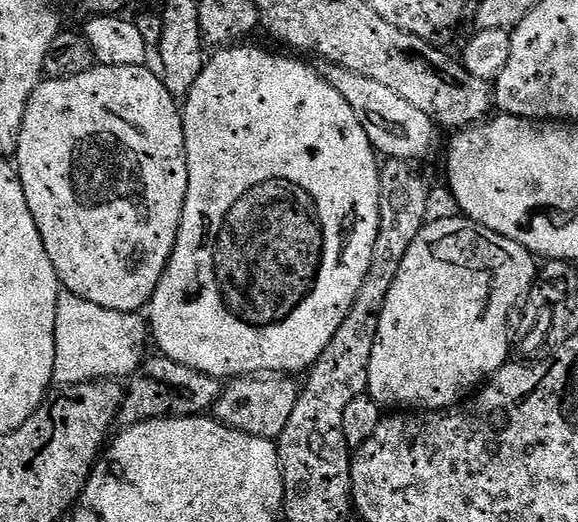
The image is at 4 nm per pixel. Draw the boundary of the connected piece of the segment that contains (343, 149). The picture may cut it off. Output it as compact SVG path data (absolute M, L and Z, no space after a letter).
M235 43L220 48L223 50L212 57L210 54L201 75L197 75L197 83L182 102L189 191L171 258L161 275L161 283L157 283L157 291L152 295L149 306L149 333L153 341L159 344L158 352L177 363L220 379L269 373L306 374L317 363L325 347L329 347L333 335L337 335L337 327L345 323L345 315L349 315L357 299L357 291L361 291L361 283L365 283L365 272L355 265L366 267L373 263L373 249L379 230L381 161L375 152L372 134L363 126L362 119L353 111L345 95L313 66L295 57L270 53L267 49L247 44L251 43Z

